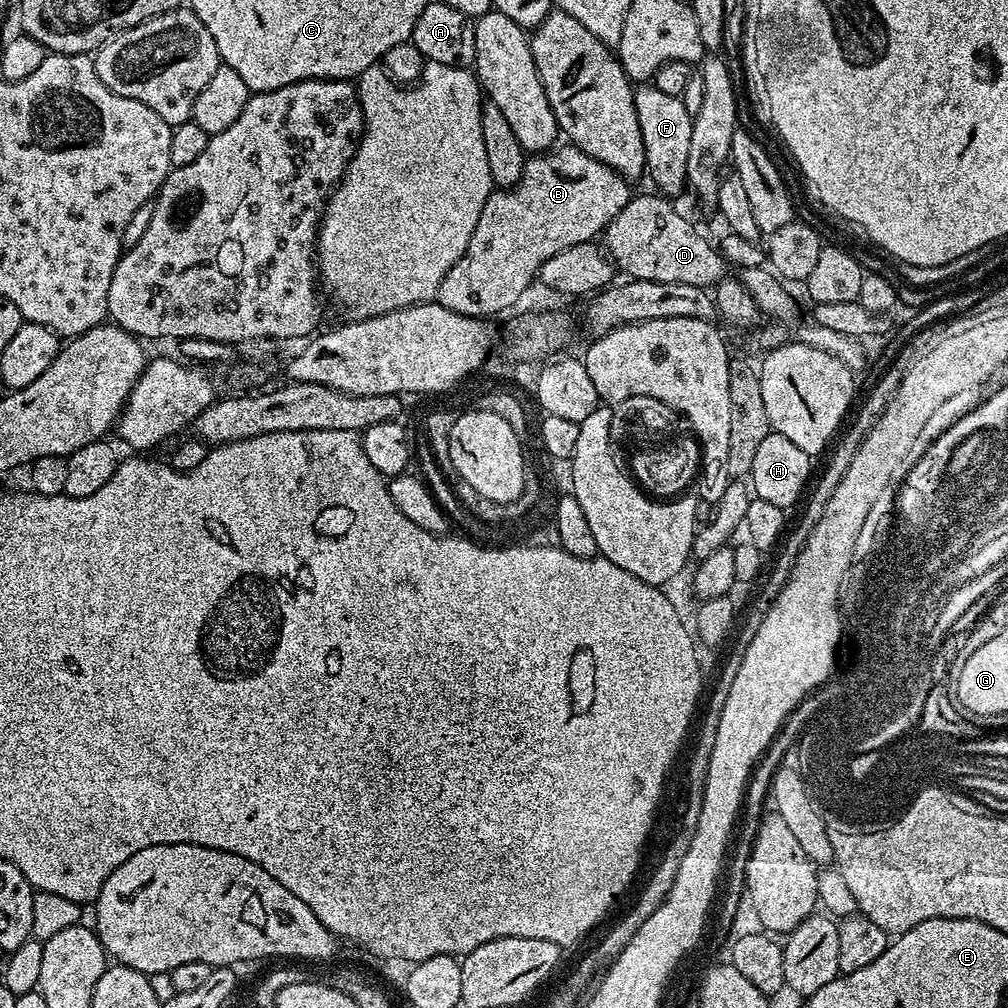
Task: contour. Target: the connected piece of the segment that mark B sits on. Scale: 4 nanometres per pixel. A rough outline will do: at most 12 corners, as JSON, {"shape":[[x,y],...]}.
{"shape":[[571,142],[486,198],[435,303],[493,318],[629,181]]}

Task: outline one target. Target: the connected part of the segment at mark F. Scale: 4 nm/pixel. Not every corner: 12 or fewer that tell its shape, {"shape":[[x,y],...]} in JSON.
{"shape":[[648,82],[634,106],[657,193],[688,183],[693,116]]}

